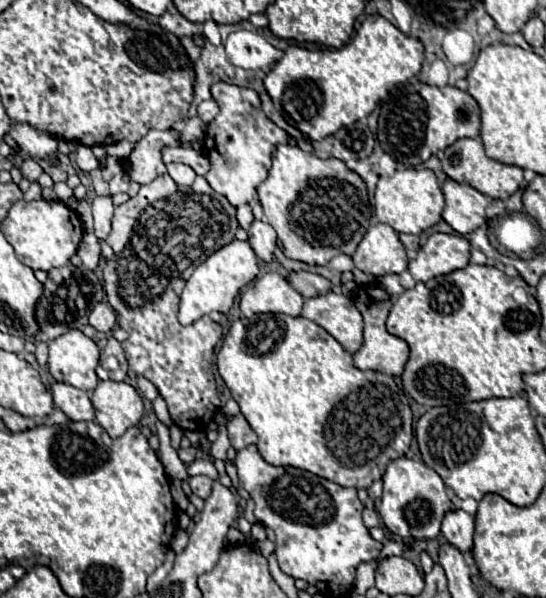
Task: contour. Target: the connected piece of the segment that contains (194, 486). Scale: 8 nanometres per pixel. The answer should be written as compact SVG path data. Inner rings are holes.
M193 476L189 480L189 486L193 490L193 494L197 494L199 498L207 498L211 494L211 486L213 486L213 480L207 478L207 476Z

